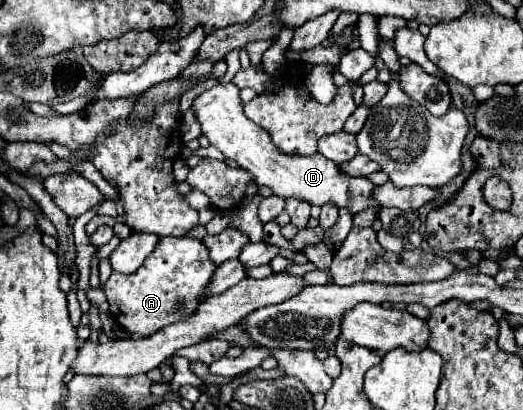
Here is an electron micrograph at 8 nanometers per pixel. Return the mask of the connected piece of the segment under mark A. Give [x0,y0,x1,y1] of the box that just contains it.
[104,238,216,334]

